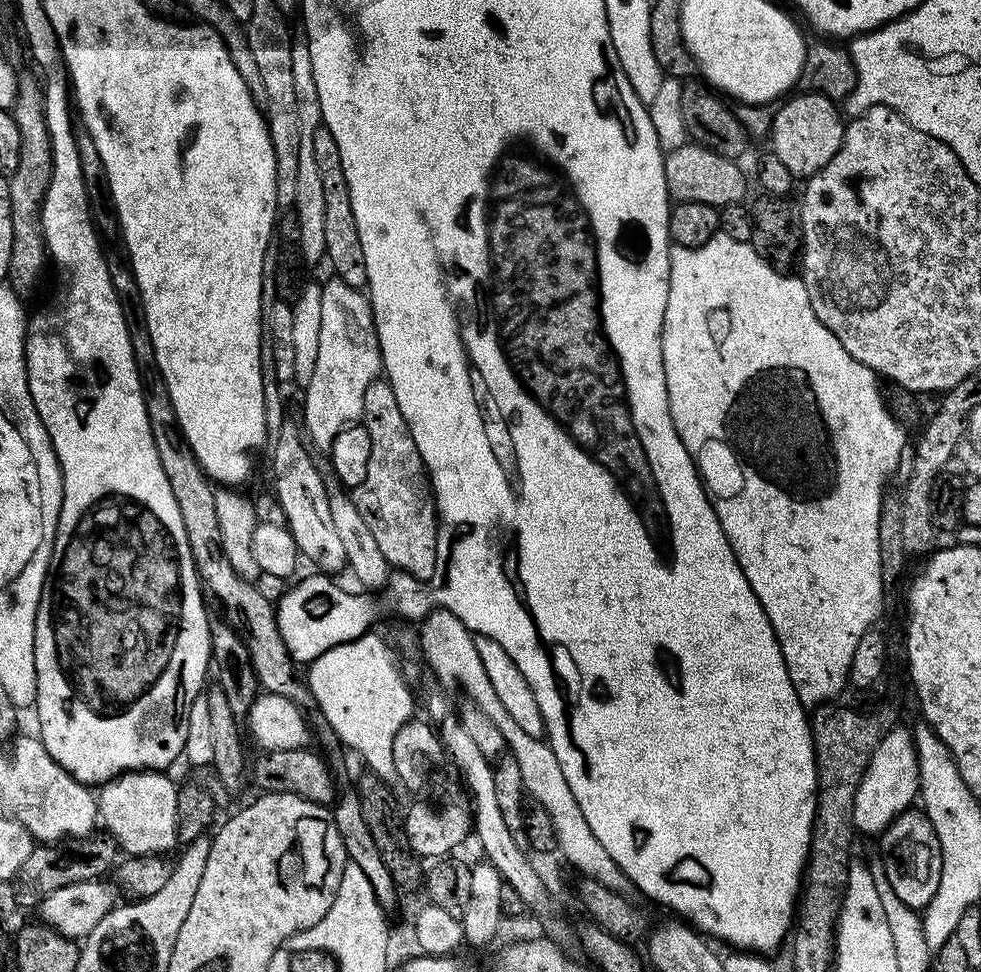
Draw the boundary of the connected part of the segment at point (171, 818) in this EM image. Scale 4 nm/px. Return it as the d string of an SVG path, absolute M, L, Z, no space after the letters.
M141 770L139 772L126 772L116 777L115 780L107 781L99 789L96 796L96 814L101 825L105 824L107 835L111 836L116 842L116 847L121 853L128 856L164 856L168 851L178 843L176 831L178 830L178 794L176 789L178 787L177 781L172 781L168 774L160 770Z

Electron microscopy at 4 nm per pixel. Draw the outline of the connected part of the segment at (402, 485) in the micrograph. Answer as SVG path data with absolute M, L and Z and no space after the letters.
M378 378L370 382L370 387L366 389L362 401L362 423L366 434L370 434L370 463L362 486L351 489L353 504L393 569L408 571L420 580L430 579L436 565L436 498L432 491L432 481L428 479L428 468L422 462L422 454L418 454L418 446L414 446L414 434L410 434L410 426L406 426L406 418L402 418L398 398L394 398L394 390L387 379Z

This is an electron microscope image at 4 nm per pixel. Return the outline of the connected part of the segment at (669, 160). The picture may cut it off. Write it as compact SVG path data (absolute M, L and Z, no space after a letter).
M687 142L680 149L667 153L664 157L664 173L669 197L679 202L706 202L715 208L725 208L728 204L741 203L748 192L748 184L744 181L744 172L737 161L726 158L722 154L714 154L714 150L704 148L695 142Z

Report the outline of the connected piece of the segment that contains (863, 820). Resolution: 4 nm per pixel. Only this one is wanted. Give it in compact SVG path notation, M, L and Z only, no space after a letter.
M893 726L884 734L870 758L870 766L866 766L866 774L854 798L852 822L857 833L883 832L891 826L898 814L913 807L912 799L917 799L920 790L920 771L916 757L916 742L913 733L902 727Z

